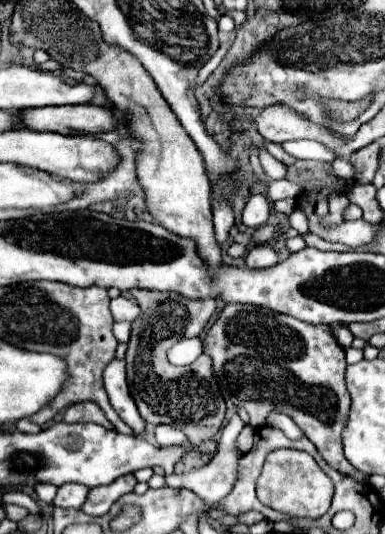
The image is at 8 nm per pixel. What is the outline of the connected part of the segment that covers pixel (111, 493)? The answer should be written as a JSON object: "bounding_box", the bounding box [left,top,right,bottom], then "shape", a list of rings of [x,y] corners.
{"bounding_box":[81,475,135,517],"shape":[[[125,475],[125,477],[119,477],[115,479],[113,483],[109,485],[101,485],[101,487],[95,487],[89,491],[89,497],[85,501],[85,505],[81,507],[85,513],[89,515],[95,515],[95,517],[101,517],[109,511],[109,507],[125,493],[133,491],[135,487],[135,477],[133,475]]]}

